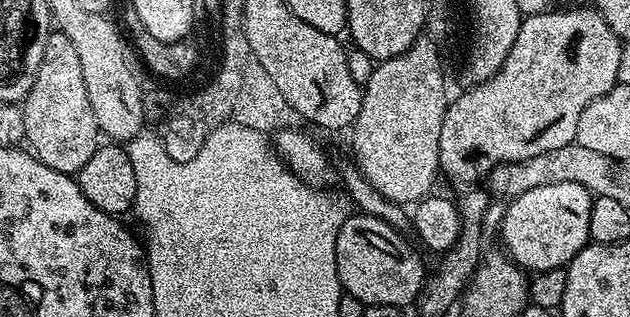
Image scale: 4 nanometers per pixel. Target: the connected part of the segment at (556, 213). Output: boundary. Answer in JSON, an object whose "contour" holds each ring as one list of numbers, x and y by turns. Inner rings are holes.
{"contour":[[547,183,547,187,535,187,532,191,523,191,523,195,512,198,506,204,509,206,501,217,501,241,506,245,504,248,507,250,507,256,530,274,548,269,565,269,573,257,590,244,589,227,593,198,587,187,579,183]]}

